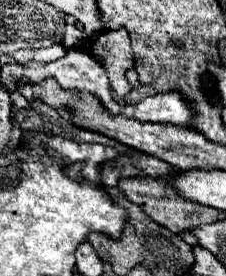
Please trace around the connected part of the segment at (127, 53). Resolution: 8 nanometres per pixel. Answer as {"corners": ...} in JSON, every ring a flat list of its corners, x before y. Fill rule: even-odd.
{"corners":[[125,29,117,31,101,31,91,43,89,53,95,57,107,71,113,91,119,97,125,97,131,89,125,71,133,67,133,51,131,51,131,39]]}

